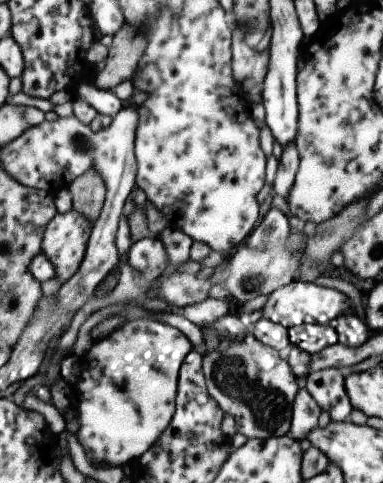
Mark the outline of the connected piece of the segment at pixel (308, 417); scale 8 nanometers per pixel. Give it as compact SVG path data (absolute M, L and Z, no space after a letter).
M303 388L297 391L293 399L291 419L289 420L290 436L295 441L307 438L307 434L316 428L316 420L320 414L320 408L314 403L312 396Z

